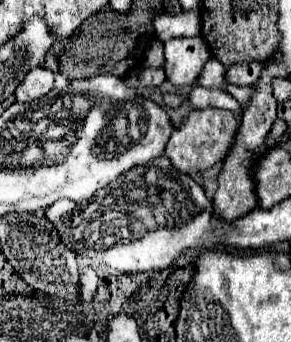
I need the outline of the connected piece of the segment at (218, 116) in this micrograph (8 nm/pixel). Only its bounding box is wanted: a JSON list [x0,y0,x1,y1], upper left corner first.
[166,109,238,175]

